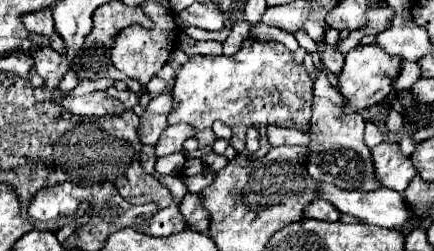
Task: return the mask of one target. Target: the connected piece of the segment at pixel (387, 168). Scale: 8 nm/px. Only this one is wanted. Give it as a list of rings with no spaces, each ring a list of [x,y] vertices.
[[[381,142],[373,150],[375,170],[379,176],[379,182],[385,188],[393,188],[397,192],[403,192],[411,178],[417,174],[411,156],[405,156],[395,142]]]

